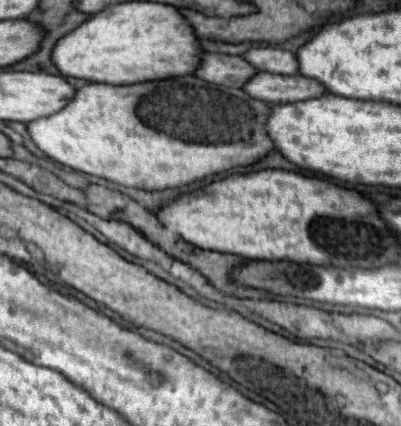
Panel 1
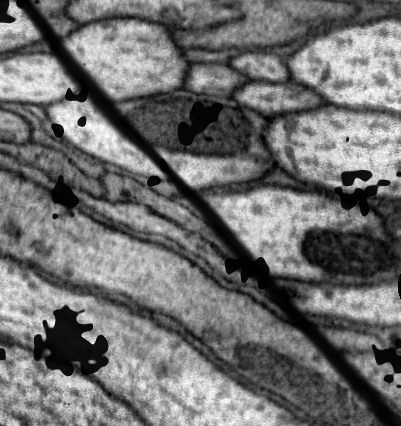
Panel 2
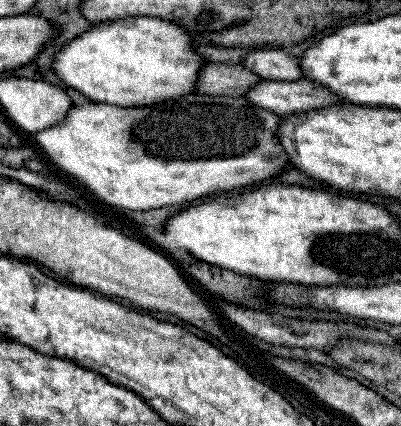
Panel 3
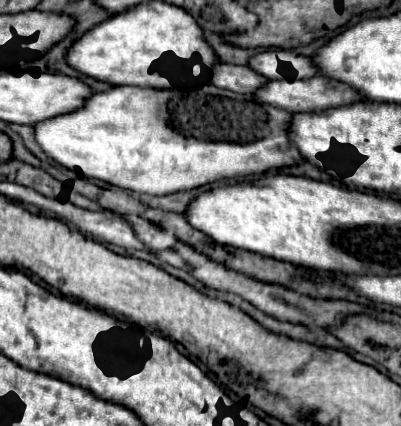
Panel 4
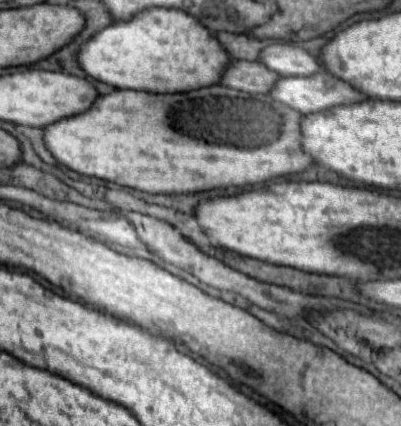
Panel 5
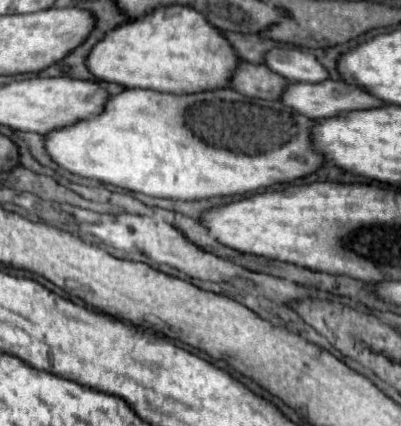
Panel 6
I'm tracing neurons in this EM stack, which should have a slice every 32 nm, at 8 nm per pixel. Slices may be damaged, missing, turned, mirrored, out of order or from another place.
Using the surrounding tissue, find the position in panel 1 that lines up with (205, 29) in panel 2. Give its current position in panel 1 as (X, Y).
(228, 22)

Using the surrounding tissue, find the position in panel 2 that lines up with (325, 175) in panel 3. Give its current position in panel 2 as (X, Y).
(319, 178)

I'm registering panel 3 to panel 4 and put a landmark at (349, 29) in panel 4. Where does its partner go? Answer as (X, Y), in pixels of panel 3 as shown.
(336, 35)

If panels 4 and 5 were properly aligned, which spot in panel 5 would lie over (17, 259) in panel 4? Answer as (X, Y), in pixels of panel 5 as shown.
(19, 259)

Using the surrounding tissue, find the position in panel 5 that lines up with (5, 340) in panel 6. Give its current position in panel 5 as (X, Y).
(0, 338)

